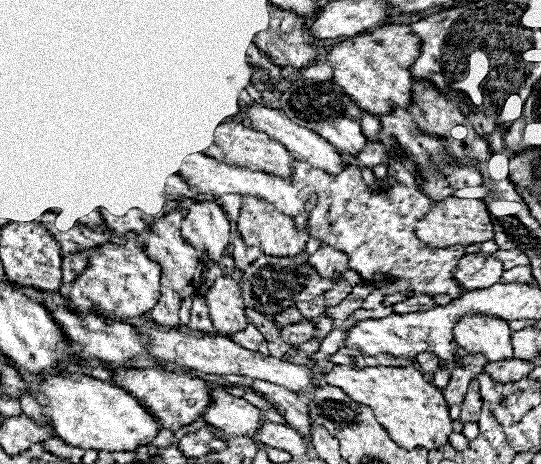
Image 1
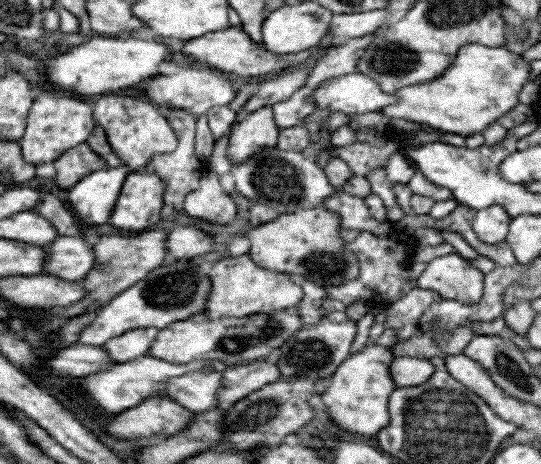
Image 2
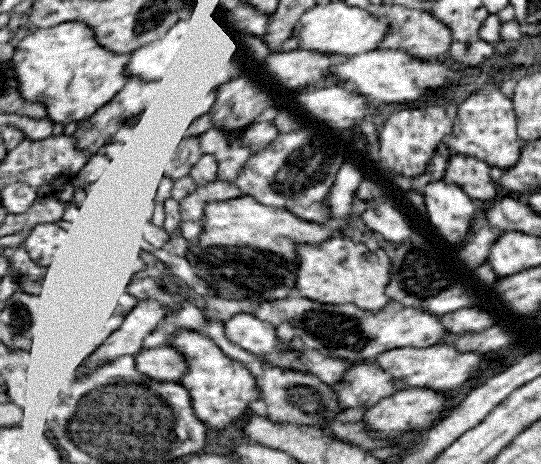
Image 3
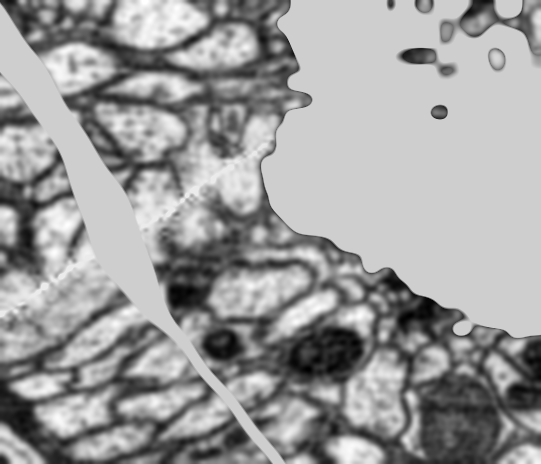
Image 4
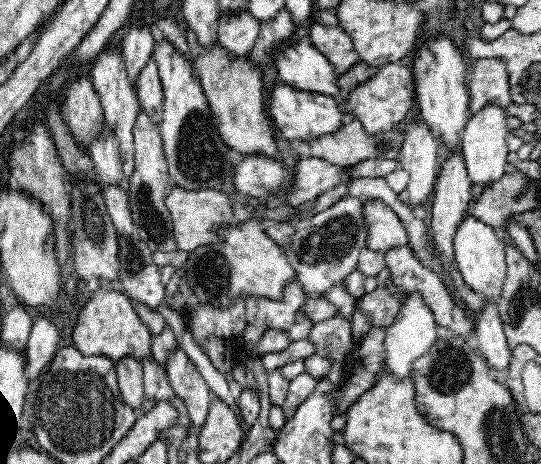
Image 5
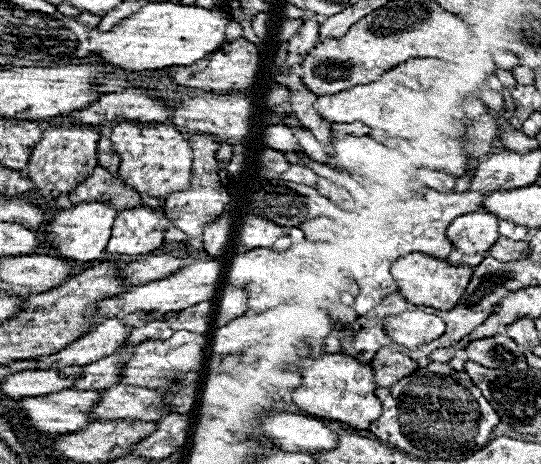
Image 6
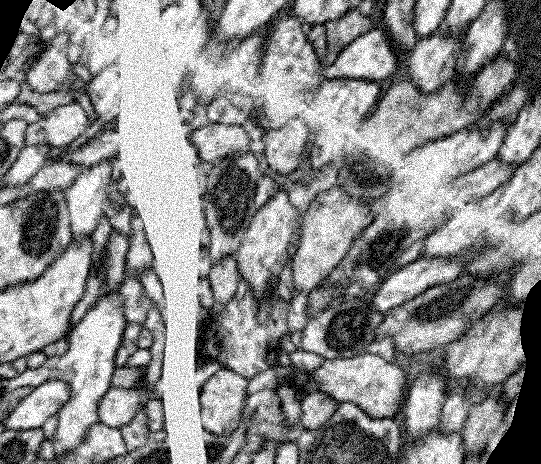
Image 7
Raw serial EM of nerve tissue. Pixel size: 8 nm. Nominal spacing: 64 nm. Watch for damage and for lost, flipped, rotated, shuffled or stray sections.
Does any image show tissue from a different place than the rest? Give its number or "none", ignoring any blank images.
none

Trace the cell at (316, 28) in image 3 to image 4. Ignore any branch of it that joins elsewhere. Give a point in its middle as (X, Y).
(152, 22)

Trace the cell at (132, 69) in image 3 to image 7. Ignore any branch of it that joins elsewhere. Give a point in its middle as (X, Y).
(83, 204)

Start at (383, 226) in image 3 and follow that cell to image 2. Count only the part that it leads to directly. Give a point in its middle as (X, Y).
(185, 243)

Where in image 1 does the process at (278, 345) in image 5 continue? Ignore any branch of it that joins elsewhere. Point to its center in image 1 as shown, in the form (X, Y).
(341, 289)

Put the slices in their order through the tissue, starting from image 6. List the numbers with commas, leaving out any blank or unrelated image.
6, 1, 4, 7, 2, 5, 3

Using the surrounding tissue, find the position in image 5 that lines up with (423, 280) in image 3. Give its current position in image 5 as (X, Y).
(189, 164)

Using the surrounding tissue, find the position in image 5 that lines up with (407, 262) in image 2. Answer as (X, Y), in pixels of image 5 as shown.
(227, 373)

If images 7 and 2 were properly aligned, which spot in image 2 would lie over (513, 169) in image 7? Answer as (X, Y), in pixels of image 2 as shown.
(94, 366)

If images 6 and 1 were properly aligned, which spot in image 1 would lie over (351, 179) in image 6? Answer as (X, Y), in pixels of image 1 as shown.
(347, 315)

